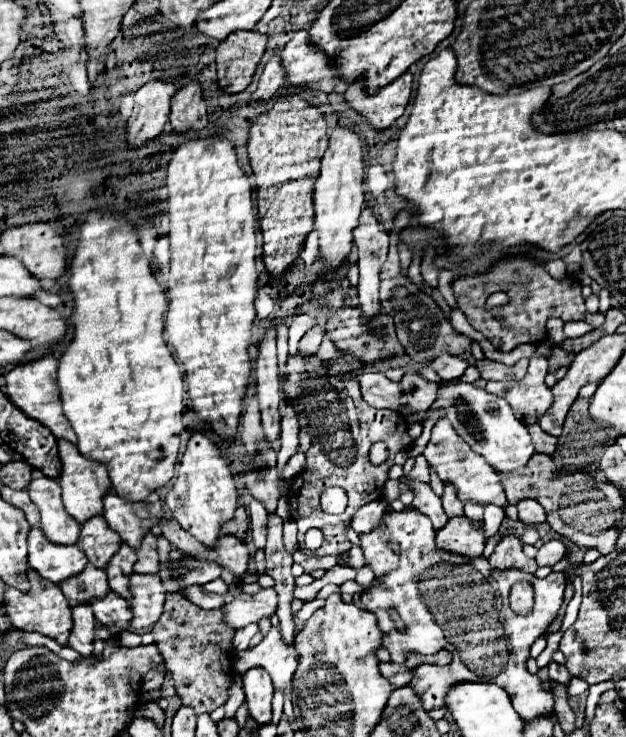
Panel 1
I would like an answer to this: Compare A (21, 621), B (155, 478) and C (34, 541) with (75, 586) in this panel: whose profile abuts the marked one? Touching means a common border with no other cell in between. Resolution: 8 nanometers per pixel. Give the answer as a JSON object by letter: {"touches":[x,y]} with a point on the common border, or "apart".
{"A":{"touches":[65,596]},"B":"apart","C":{"touches":[76,576]}}

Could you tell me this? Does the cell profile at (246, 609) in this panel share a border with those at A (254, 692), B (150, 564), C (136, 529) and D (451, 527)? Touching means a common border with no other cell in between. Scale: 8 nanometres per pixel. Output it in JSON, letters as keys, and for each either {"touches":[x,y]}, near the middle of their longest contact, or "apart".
{"A":"apart","B":"apart","C":"apart","D":"apart"}

